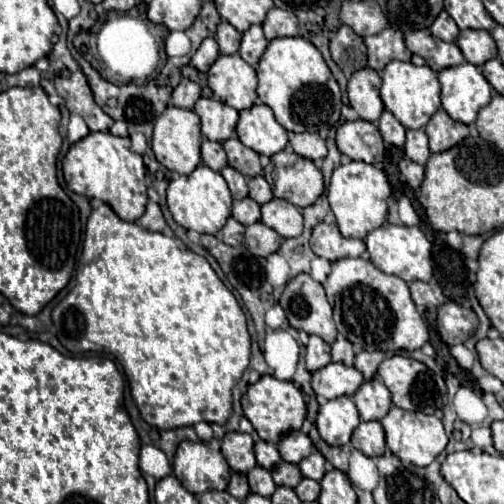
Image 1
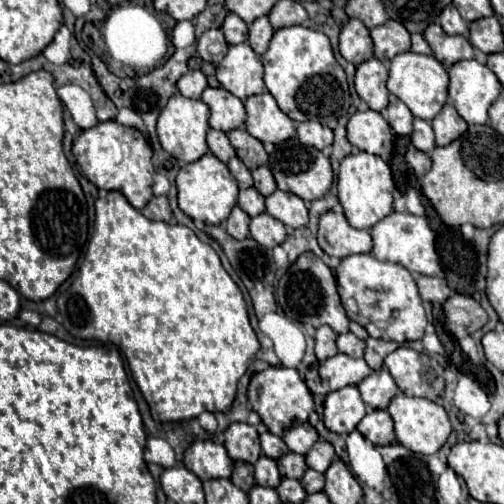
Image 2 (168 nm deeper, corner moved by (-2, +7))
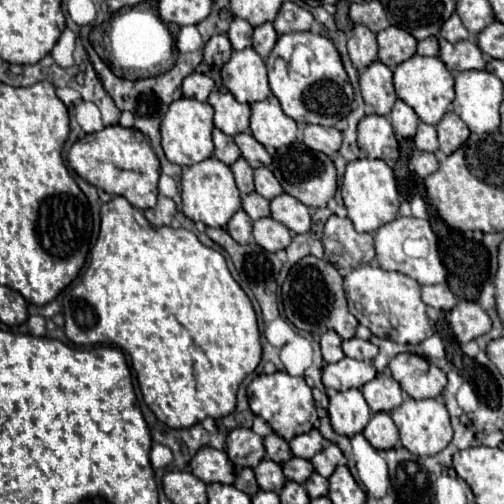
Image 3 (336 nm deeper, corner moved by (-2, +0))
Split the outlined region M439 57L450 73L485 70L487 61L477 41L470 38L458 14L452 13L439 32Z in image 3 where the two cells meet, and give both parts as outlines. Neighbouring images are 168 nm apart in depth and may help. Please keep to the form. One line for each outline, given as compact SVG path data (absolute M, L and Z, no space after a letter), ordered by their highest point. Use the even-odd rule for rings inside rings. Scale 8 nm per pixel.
M452 13L448 20L444 22L438 37L445 38L448 42L456 43L459 40L466 40L470 38L468 29L464 27L458 14Z
M439 37L439 57L450 73L457 74L465 70L485 70L487 61L475 39L459 40L451 43Z

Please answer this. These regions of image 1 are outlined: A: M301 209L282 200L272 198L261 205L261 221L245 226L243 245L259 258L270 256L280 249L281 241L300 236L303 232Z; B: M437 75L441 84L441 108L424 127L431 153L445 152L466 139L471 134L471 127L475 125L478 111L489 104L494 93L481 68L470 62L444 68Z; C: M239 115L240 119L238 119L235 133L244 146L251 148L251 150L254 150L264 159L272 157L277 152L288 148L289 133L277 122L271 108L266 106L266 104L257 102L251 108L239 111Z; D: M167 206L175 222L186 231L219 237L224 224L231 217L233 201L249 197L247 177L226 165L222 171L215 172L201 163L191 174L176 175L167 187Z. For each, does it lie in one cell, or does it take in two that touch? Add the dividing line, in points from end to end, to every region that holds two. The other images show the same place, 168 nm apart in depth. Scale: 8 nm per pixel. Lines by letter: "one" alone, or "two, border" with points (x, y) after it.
A: two, border (261, 222), (271, 227), (283, 238)
B: two, border (441, 106), (453, 119), (471, 126)
C: one
D: two, border (220, 171), (219, 173), (226, 182), (233, 200)

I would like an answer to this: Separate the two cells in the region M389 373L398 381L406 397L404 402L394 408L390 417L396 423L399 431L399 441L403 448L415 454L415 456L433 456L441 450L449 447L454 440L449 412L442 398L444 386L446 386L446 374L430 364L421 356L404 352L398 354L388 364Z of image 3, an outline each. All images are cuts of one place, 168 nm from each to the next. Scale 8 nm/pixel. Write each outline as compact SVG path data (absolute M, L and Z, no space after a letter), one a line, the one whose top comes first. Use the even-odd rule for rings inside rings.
M404 352L394 357L387 367L404 395L417 400L442 398L446 374L421 356Z
M409 396L404 397L404 402L389 412L398 428L399 441L404 445L403 448L407 448L415 456L433 456L449 447L454 437L449 412L446 408L444 401L440 398L417 400Z

